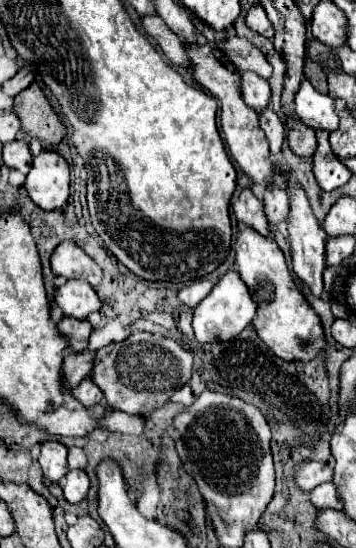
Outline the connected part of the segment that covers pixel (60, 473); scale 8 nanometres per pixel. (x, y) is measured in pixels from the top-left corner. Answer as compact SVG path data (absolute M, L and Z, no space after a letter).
M58 441L42 443L42 451L40 451L40 457L38 457L38 463L40 463L42 471L44 471L44 477L48 477L50 481L58 483L68 473L66 455L68 455L66 445L62 445Z

